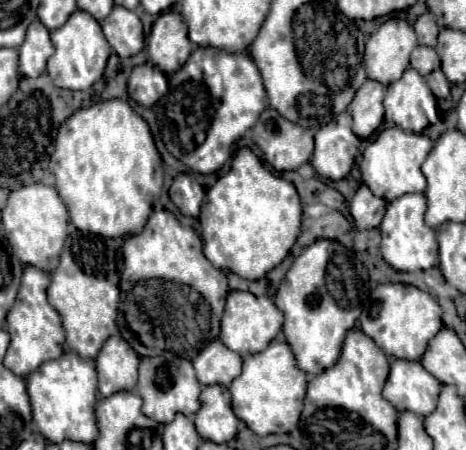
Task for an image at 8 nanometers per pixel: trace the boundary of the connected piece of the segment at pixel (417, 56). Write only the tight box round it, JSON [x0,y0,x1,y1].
[411,46,437,76]

